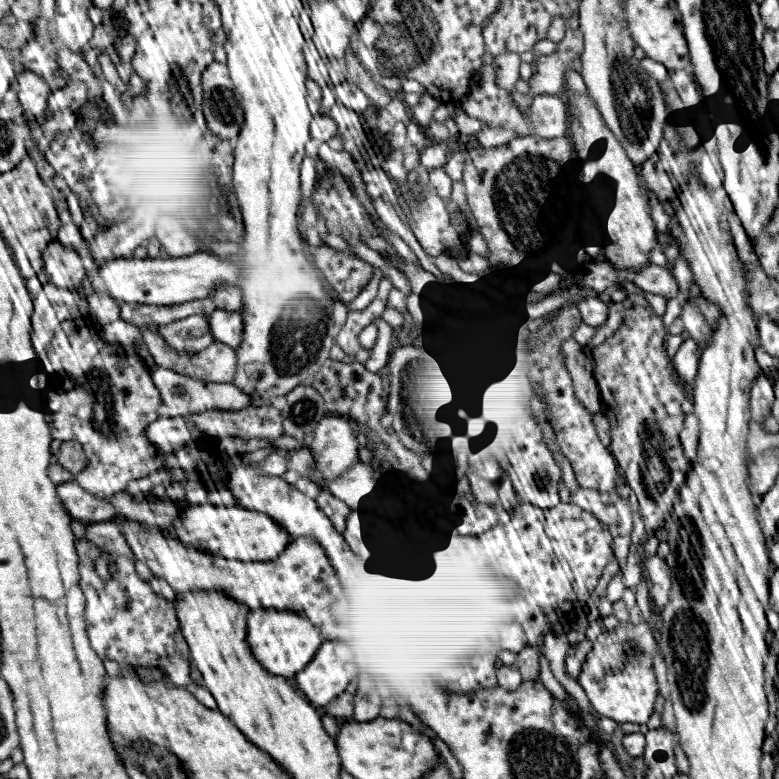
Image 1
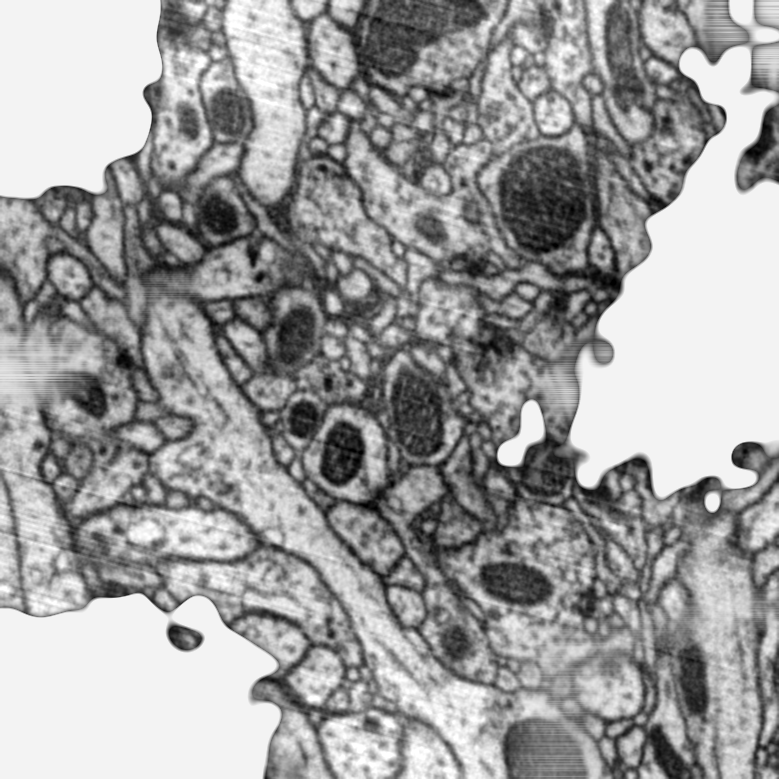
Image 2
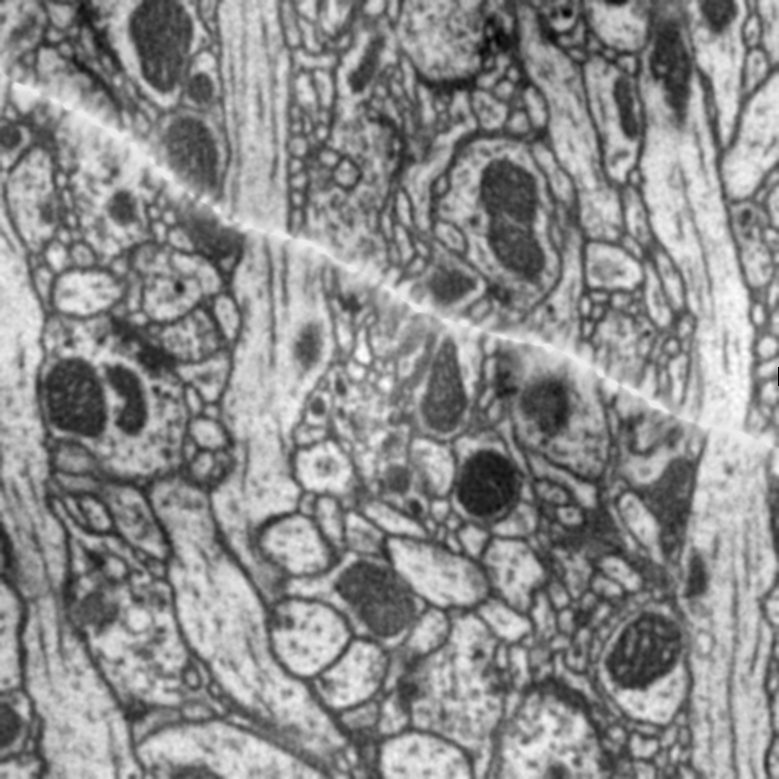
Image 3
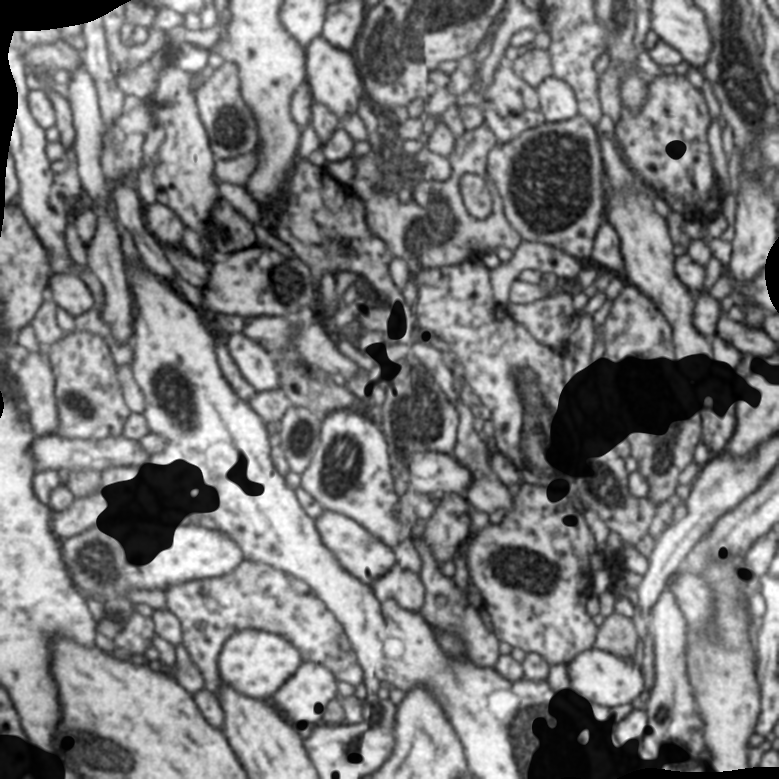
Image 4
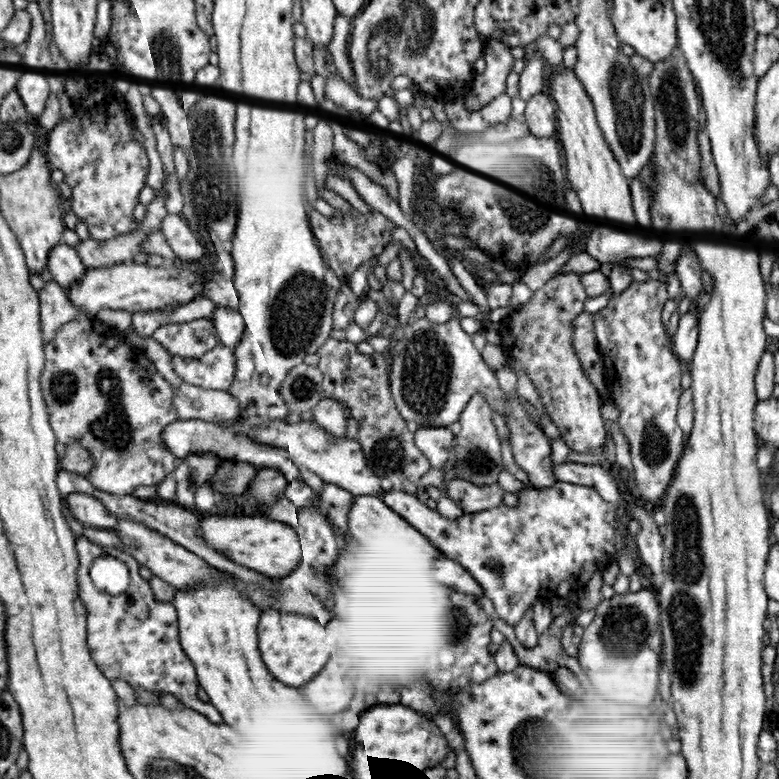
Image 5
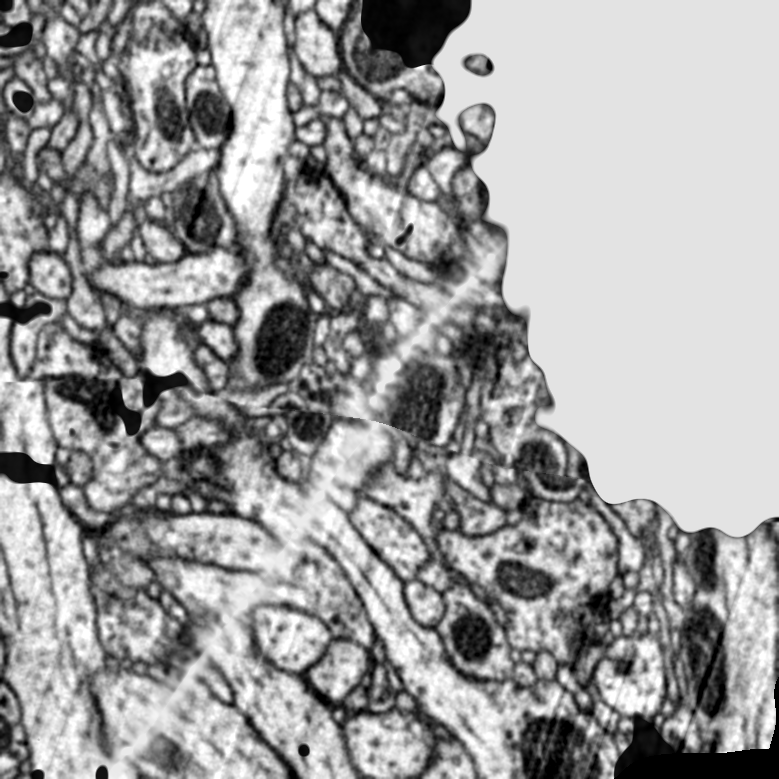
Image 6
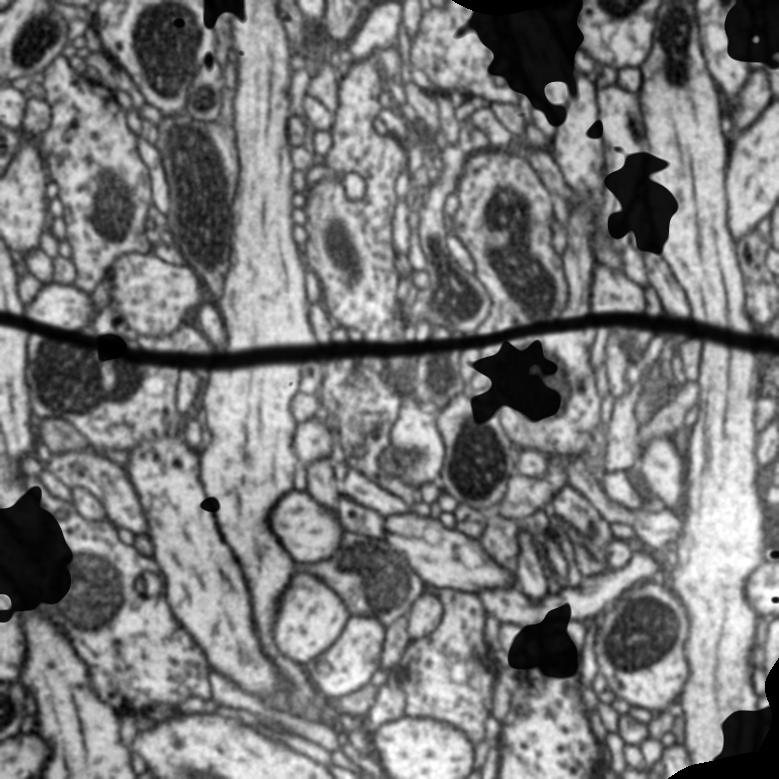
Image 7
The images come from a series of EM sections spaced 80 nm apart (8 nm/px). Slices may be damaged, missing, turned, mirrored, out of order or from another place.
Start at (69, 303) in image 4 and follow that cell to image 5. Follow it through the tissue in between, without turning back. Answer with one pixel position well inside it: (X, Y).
(66, 267)

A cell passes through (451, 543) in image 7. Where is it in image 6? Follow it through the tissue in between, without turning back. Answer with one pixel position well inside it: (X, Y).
(388, 535)

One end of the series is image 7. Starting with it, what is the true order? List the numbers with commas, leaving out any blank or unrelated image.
7, 3, 5, 1, 6, 2, 4

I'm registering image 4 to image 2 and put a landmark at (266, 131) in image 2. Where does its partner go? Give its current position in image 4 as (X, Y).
(264, 146)

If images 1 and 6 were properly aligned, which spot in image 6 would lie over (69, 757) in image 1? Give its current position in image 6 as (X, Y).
(76, 766)

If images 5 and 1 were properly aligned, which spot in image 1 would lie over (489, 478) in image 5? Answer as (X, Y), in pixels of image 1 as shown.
(491, 500)

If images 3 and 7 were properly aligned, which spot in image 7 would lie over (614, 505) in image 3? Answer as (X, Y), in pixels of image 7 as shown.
(606, 485)

